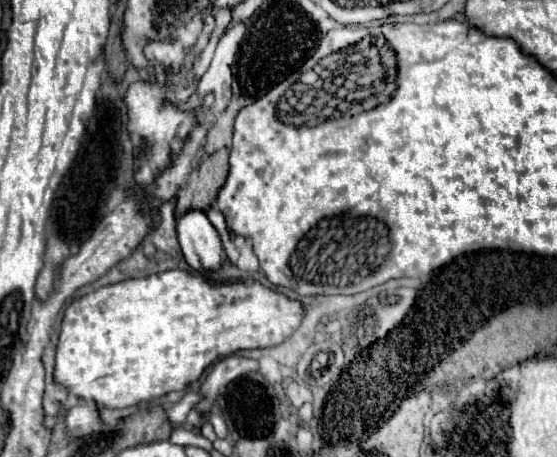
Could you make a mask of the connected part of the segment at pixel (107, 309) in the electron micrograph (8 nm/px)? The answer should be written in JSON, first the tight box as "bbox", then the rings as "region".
{"bbox":[55,269,305,407],"region":[[[171,269],[171,271],[163,271],[163,273],[155,273],[143,279],[127,279],[109,287],[101,287],[85,297],[75,299],[67,309],[65,309],[65,317],[63,317],[63,325],[61,325],[61,335],[59,335],[59,345],[57,345],[57,363],[55,363],[55,381],[59,381],[61,385],[65,385],[73,395],[83,397],[87,401],[95,401],[103,407],[131,407],[131,405],[139,405],[139,403],[149,403],[153,399],[159,399],[171,391],[183,391],[187,389],[187,385],[195,383],[203,371],[215,363],[221,357],[233,355],[237,351],[243,349],[265,349],[265,347],[275,347],[281,345],[283,341],[287,341],[293,331],[301,325],[305,317],[305,307],[301,301],[291,299],[275,289],[265,287],[259,281],[253,281],[251,285],[243,283],[243,281],[231,281],[231,283],[215,283],[199,273],[189,273],[183,269]]]}

